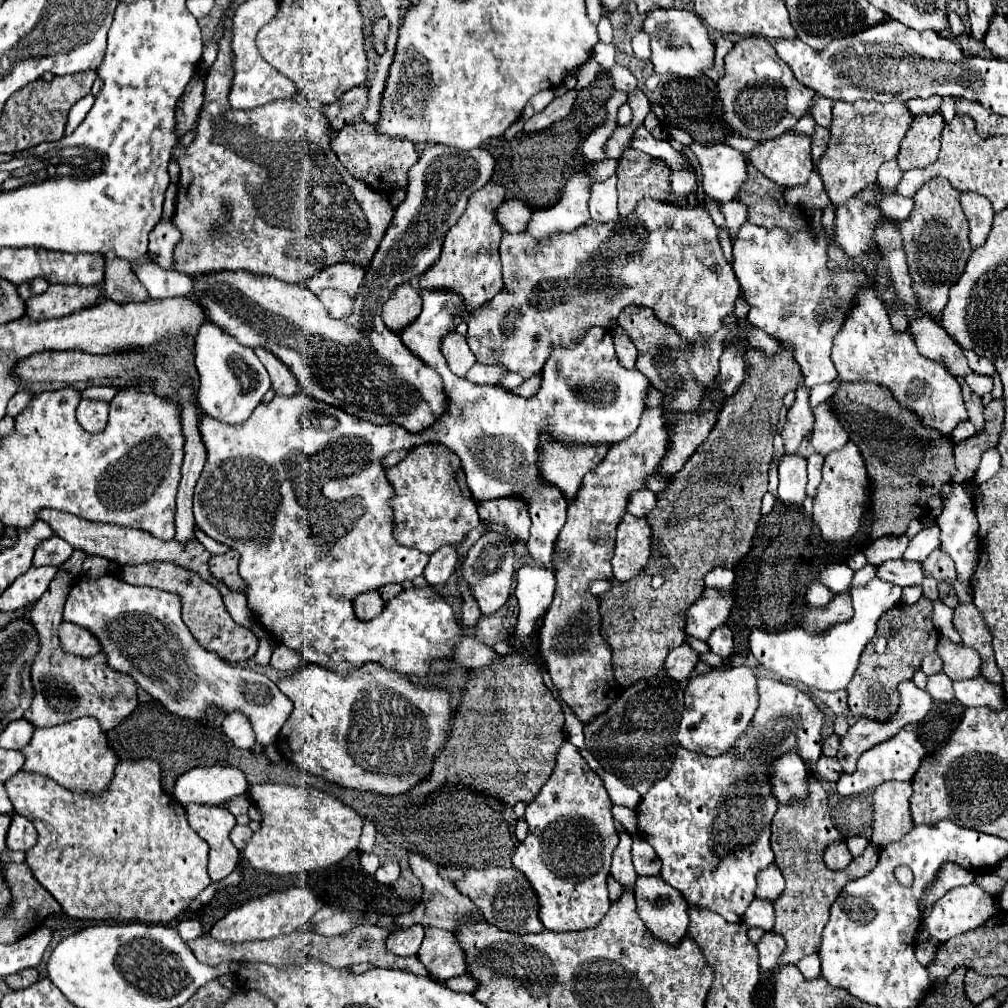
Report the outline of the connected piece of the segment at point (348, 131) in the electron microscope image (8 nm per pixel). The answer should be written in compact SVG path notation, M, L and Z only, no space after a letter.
M353 122L343 126L335 138L331 138L331 150L341 164L361 182L379 192L391 192L405 188L409 168L419 160L419 154L407 140L387 140L387 136L375 136L375 130L367 122Z

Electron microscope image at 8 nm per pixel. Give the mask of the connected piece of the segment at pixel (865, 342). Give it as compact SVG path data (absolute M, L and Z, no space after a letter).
M869 286L859 288L853 306L847 312L843 328L833 340L831 360L843 382L875 382L885 386L893 398L907 410L915 412L925 428L949 436L957 424L967 420L967 408L961 386L945 364L919 354L909 330L895 332L883 302Z

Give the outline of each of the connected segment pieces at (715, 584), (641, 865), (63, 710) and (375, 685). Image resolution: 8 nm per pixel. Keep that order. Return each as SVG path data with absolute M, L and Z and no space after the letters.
M713 568L705 578L705 586L715 588L719 592L731 592L733 584L735 584L735 574L733 570L727 568Z
M639 834L633 838L633 864L639 876L659 874L659 856L655 856L655 850Z
M59 568L51 588L33 604L27 618L39 634L39 650L35 654L31 666L31 682L33 682L33 704L25 712L25 720L41 726L65 724L69 720L77 720L81 716L93 716L99 720L101 730L111 730L121 724L135 708L137 708L137 684L129 676L119 676L107 668L103 652L91 658L77 658L59 648L57 628L63 616L63 600L67 588L71 586L71 576Z
M305 664L299 672L279 680L277 686L295 706L279 732L277 750L307 772L345 788L371 790L387 796L409 792L427 778L435 754L443 748L443 740L447 740L447 728L451 728L453 712L449 706L451 694L447 690L441 686L421 688L379 664L367 664L355 672L347 672L347 676L317 664Z

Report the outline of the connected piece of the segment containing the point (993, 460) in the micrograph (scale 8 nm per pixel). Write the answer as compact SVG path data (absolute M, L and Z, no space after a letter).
M991 448L987 452L983 452L981 456L981 466L977 470L977 474L973 476L973 484L983 484L987 482L997 470L1001 468L1001 456L999 456L999 450L997 448Z

